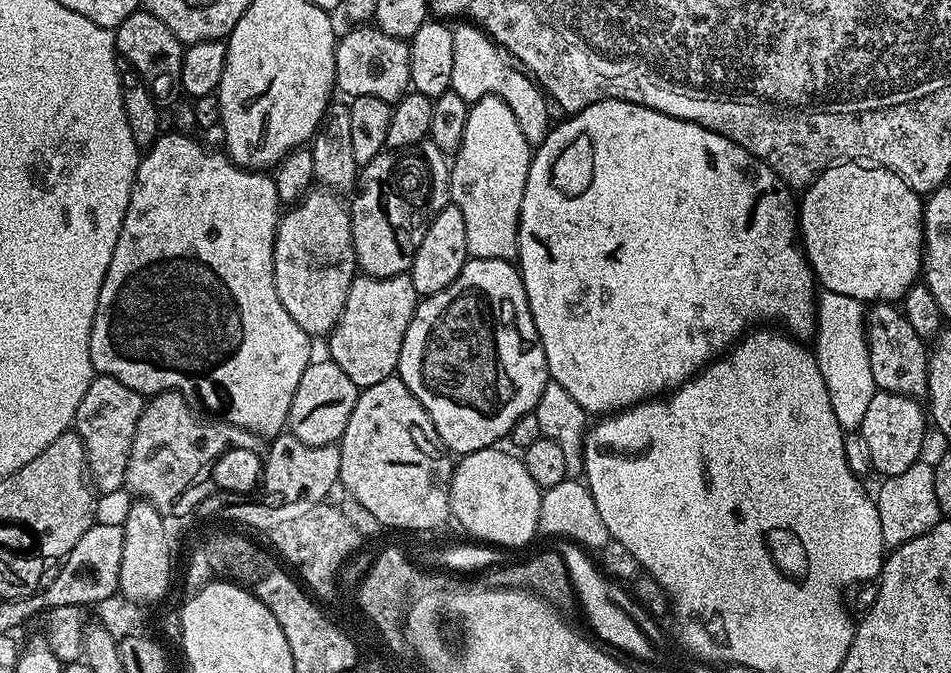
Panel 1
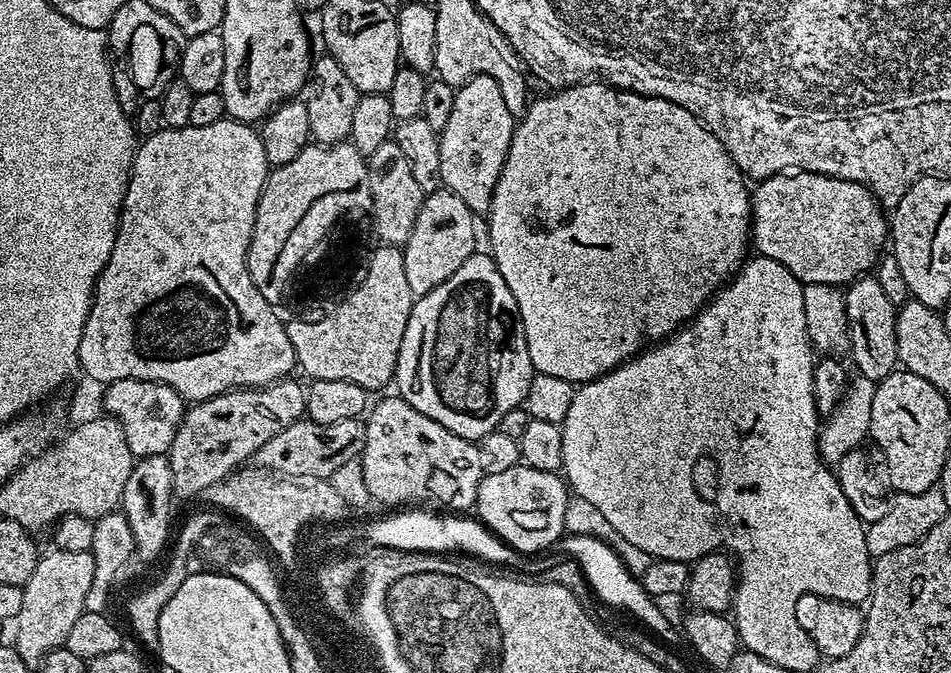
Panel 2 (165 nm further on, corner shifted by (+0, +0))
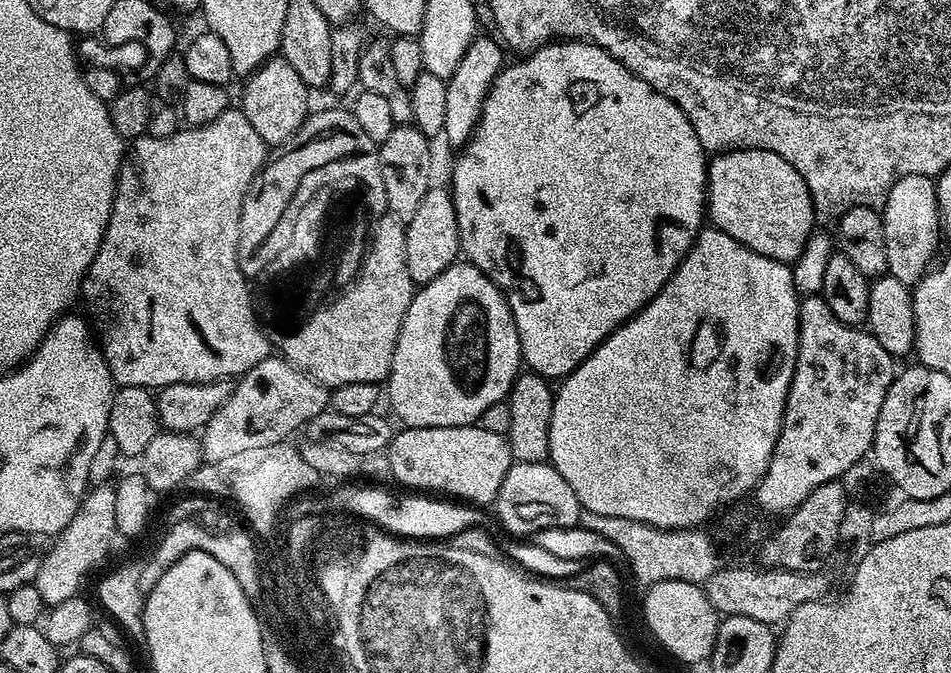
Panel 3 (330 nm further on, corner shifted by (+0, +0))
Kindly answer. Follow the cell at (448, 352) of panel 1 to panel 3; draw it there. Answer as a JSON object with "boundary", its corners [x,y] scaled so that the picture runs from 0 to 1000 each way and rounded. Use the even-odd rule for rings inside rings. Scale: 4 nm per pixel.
{"boundary":[[[481,389],[434,438],[419,496],[414,538],[406,566],[406,594],[412,599],[417,621],[422,624],[420,629],[430,636],[496,633],[509,611],[537,584],[548,553],[545,490],[529,434],[513,406],[494,389]]]}

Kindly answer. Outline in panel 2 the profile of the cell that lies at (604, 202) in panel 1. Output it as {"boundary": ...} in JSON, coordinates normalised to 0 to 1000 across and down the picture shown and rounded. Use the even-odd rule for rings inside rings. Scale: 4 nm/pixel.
{"boundary":[[[611,122],[601,126],[600,131],[580,134],[575,140],[577,143],[568,143],[565,149],[563,144],[556,153],[554,166],[546,174],[543,193],[538,199],[534,233],[530,242],[528,259],[524,264],[524,276],[519,282],[517,305],[511,316],[511,325],[513,325],[513,363],[517,367],[515,379],[524,395],[524,407],[528,407],[528,413],[532,413],[532,425],[538,422],[574,422],[574,487],[562,487],[562,529],[557,529],[557,532],[562,532],[560,554],[568,553],[583,557],[605,574],[609,574],[637,557],[641,548],[648,547],[651,541],[657,541],[666,529],[672,529],[678,517],[693,511],[701,499],[707,498],[711,489],[719,486],[740,456],[746,441],[756,434],[758,426],[774,409],[780,388],[783,385],[784,376],[782,373],[789,368],[789,279],[784,272],[782,257],[770,239],[768,229],[759,217],[759,211],[755,211],[755,205],[751,205],[751,199],[747,199],[747,193],[742,193],[736,177],[730,169],[726,169],[726,163],[721,163],[700,146],[676,143],[670,137],[657,137],[634,122]]]}

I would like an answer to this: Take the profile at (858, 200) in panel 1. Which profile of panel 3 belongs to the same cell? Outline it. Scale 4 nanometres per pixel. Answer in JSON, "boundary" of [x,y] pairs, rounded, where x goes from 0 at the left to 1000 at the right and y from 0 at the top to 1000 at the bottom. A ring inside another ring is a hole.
{"boundary":[[[776,220],[769,226],[758,226],[748,233],[744,245],[744,296],[742,315],[754,340],[768,354],[780,360],[789,371],[805,383],[814,383],[830,395],[837,391],[850,355],[859,343],[858,303],[854,284],[848,276],[843,259],[818,229],[796,220]]]}

